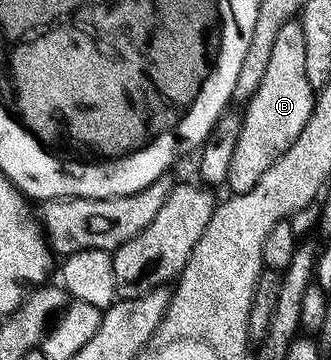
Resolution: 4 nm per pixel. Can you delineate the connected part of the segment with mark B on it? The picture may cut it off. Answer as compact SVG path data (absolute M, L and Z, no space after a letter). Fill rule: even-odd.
M300 19L287 21L279 29L274 44L271 45L271 58L263 73L259 90L244 105L241 129L235 142L235 152L231 154L231 168L227 170L227 188L230 193L246 192L263 178L263 174L276 160L303 134L307 118L311 118L315 89L307 82L303 26Z

